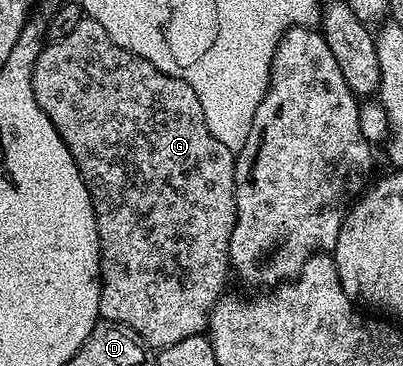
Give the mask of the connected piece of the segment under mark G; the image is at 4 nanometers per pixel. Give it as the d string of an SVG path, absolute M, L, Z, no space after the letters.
M81 18L78 26L74 26L74 30L66 34L66 38L45 43L34 66L32 89L38 106L42 106L46 118L54 122L54 130L58 130L62 142L66 142L66 150L70 150L82 174L82 182L86 182L86 190L92 195L100 239L101 317L115 324L130 326L130 330L138 333L141 340L152 350L165 348L174 342L182 342L182 338L201 335L207 329L208 316L212 308L225 291L223 290L224 279L227 278L228 272L230 276L228 251L236 221L236 183L234 182L236 158L229 148L222 146L222 142L214 138L214 134L210 134L210 126L206 126L206 114L202 114L202 102L198 102L198 94L194 94L194 90L190 90L186 82L146 62L146 58L138 58L138 54L130 50L122 50L122 46L118 46L118 42L114 42L114 38L110 38L110 34L106 34L106 30L102 30L102 26L98 26L96 20L87 18Z

